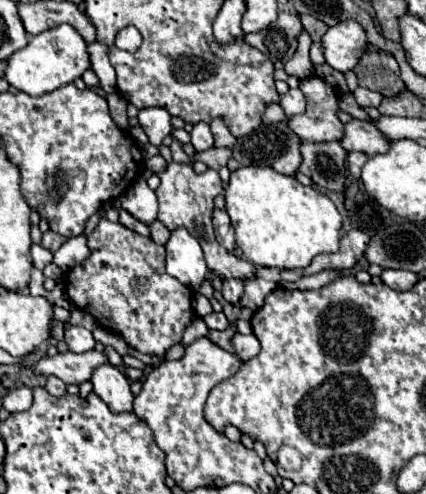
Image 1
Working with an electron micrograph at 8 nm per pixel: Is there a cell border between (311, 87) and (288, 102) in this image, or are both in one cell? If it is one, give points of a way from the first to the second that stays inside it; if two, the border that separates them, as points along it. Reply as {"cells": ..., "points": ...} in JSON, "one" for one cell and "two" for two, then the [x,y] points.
{"cells":"two","points":[[287,117],[291,118],[292,116],[303,114],[306,111],[306,97],[304,96],[304,94],[302,94],[302,91],[299,88]]}

